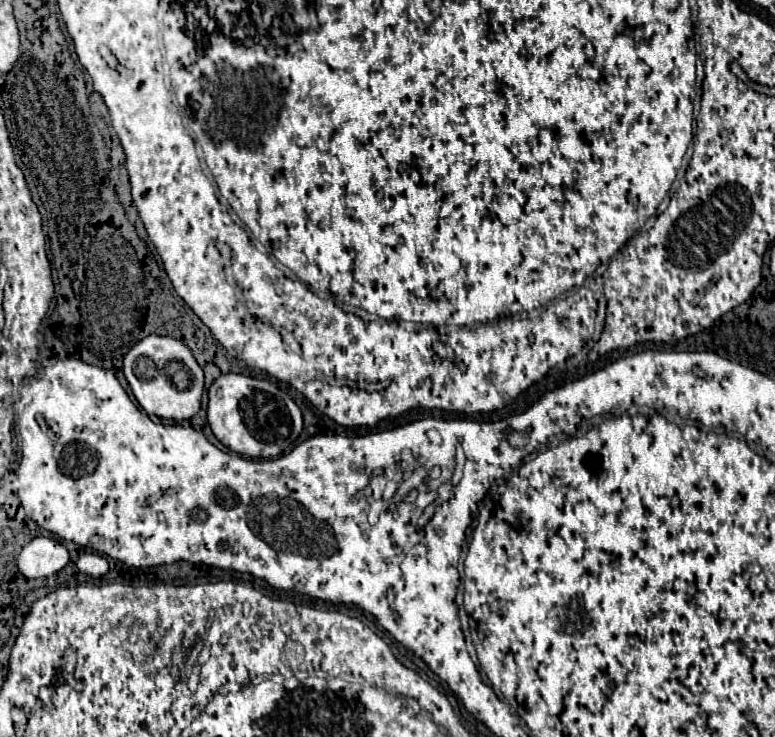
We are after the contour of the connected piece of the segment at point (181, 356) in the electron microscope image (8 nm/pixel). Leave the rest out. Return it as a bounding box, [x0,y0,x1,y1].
[124,335,204,421]

